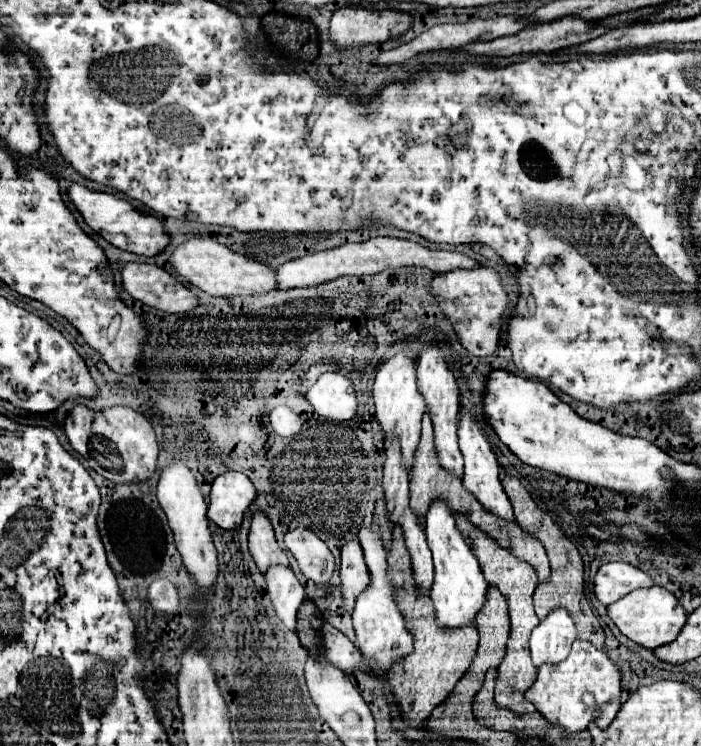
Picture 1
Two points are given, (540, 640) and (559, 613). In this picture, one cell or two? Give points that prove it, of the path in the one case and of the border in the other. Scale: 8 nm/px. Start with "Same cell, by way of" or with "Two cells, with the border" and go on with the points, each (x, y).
Same cell, by way of (547, 627)

